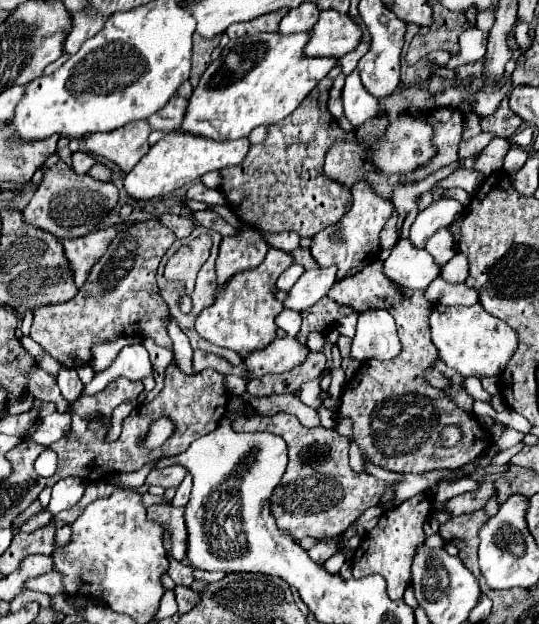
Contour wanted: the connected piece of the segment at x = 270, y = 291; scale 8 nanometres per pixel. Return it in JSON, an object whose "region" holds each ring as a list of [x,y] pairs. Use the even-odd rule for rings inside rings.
{"region":[[[270,247],[266,259],[256,269],[234,275],[234,279],[230,279],[226,287],[216,293],[216,303],[198,315],[196,331],[210,343],[236,351],[242,359],[250,355],[250,351],[266,347],[276,337],[278,327],[274,319],[282,311],[282,303],[274,297],[276,279],[292,263],[294,261],[288,253]]]}

